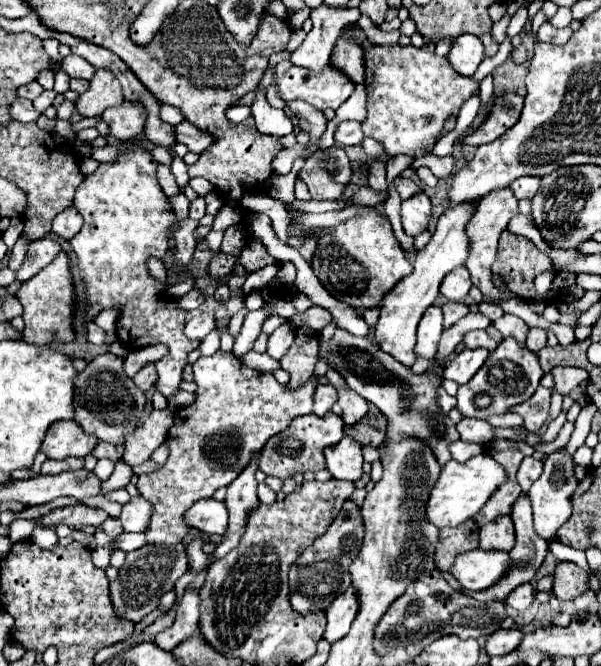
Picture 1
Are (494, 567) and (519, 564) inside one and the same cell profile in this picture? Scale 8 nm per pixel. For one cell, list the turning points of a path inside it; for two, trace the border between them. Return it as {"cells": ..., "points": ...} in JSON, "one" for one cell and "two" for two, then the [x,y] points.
{"cells":"two","points":[[462,588],[480,591],[496,585],[496,582],[499,582],[504,577],[504,574],[508,573],[510,567],[509,553]]}

